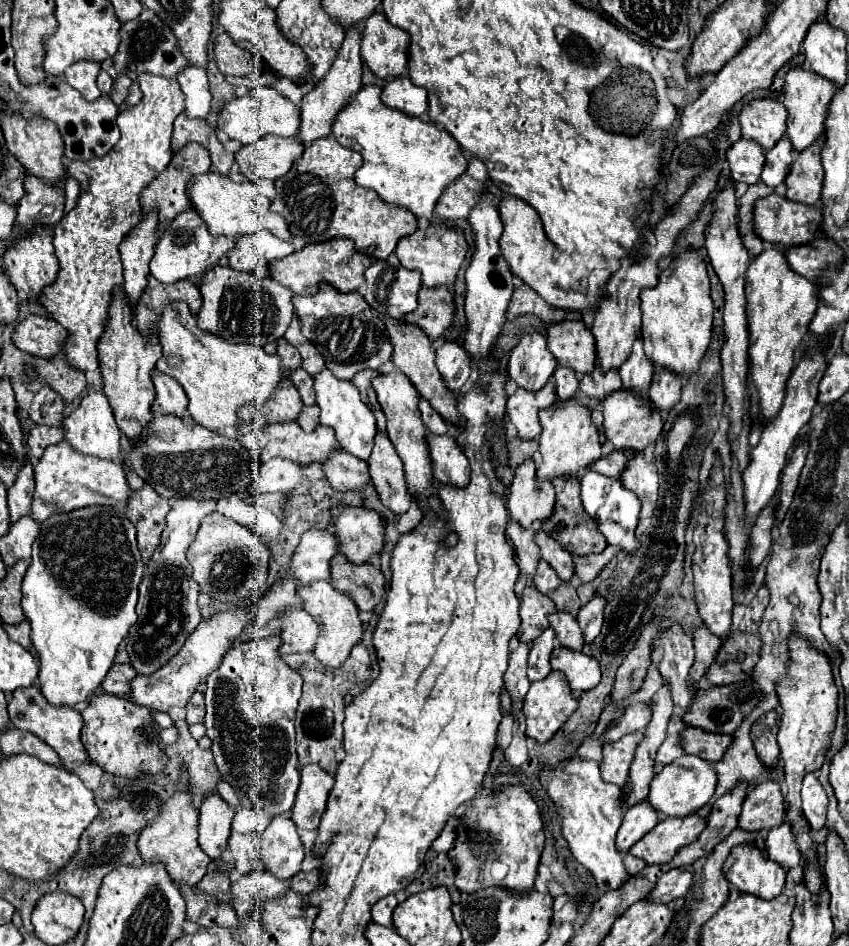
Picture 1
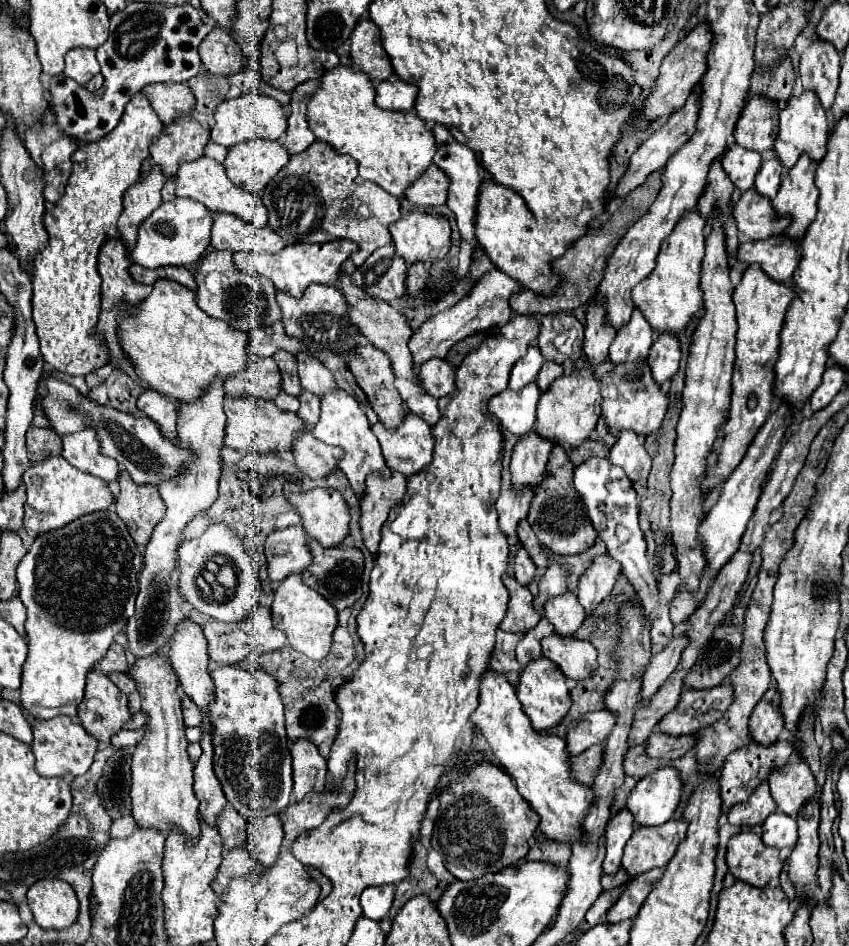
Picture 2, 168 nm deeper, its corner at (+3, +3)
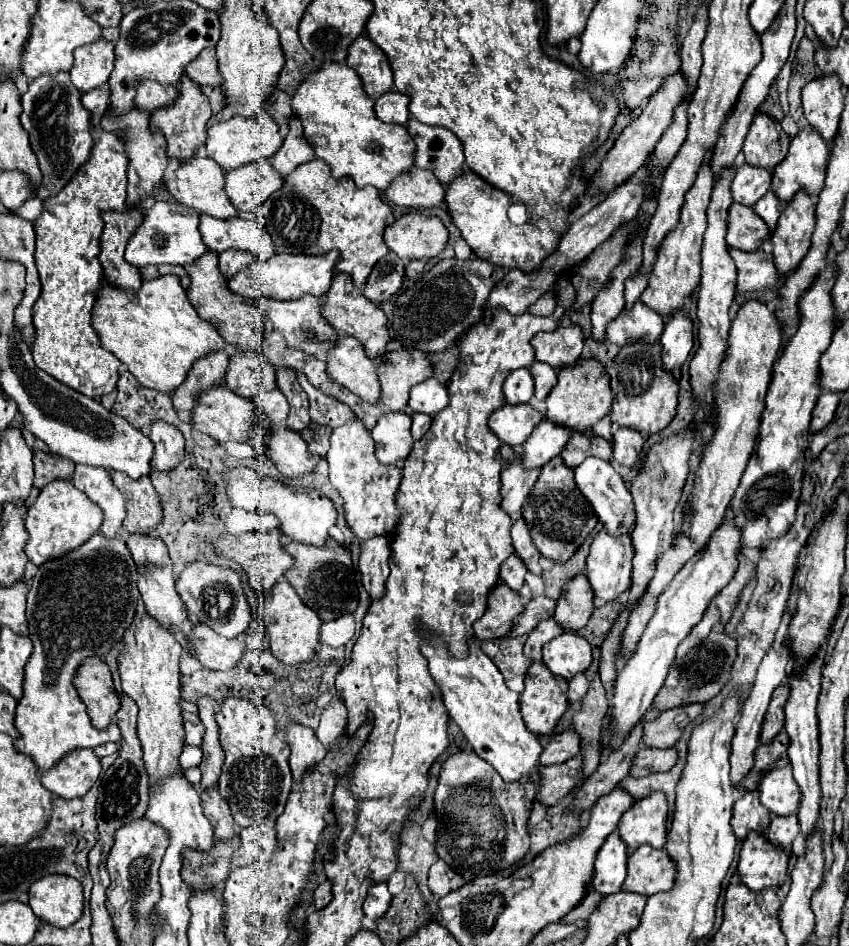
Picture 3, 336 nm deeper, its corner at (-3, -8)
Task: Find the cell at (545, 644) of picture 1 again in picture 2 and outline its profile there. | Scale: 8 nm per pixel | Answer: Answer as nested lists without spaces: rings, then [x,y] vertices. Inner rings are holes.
[[[541,617],[539,623],[533,629],[529,629],[529,633],[523,635],[523,639],[517,643],[517,661],[521,663],[521,667],[525,667],[529,661],[541,657],[541,643],[539,641],[551,633],[555,633],[553,625],[545,617]]]

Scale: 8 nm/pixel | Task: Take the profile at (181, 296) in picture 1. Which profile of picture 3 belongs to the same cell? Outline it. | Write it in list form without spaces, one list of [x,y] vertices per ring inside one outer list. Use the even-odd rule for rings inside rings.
[[[159,266],[157,272],[159,272],[161,276],[163,276],[163,274],[175,274],[175,276],[181,280],[183,288],[185,288],[185,290],[189,288],[189,276],[187,276],[187,272],[183,270],[183,266]]]

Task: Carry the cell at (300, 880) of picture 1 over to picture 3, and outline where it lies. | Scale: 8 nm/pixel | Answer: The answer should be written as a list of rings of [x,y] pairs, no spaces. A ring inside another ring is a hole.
[[[328,880],[321,883],[313,892],[313,902],[316,910],[323,909],[332,899],[332,884]]]

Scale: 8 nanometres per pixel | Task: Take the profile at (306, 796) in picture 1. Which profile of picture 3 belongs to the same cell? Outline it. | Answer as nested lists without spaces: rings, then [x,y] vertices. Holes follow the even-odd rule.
[[[291,724],[291,726],[287,726],[285,734],[287,734],[287,744],[291,746],[289,766],[291,766],[295,788],[297,788],[299,780],[311,768],[315,768],[315,764],[319,764],[319,760],[323,760],[325,748],[317,740],[317,736],[315,736],[315,732],[311,728],[305,728],[305,726],[299,726],[299,724]]]

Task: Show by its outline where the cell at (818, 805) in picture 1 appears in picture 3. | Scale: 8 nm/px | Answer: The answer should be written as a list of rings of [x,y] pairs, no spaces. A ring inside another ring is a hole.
[[[791,766],[771,768],[759,782],[759,798],[761,804],[777,816],[797,814],[801,792],[791,774]]]

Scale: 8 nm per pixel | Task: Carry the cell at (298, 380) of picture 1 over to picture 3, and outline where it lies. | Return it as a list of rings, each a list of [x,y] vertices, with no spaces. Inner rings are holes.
[[[311,422],[311,424],[301,432],[301,436],[305,436],[305,440],[307,440],[307,444],[309,444],[309,450],[321,454],[321,458],[325,458],[325,454],[327,454],[327,450],[329,450],[329,434],[331,434],[329,428],[325,428],[325,426],[321,426],[321,424],[315,424],[315,422]]]

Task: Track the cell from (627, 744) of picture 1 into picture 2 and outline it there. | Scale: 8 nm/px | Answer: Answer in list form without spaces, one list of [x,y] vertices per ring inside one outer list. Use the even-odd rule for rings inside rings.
[[[593,745],[593,747],[585,749],[583,753],[569,757],[571,775],[573,775],[573,779],[577,783],[583,783],[583,785],[591,785],[593,783],[593,777],[597,775],[599,763],[601,763],[601,757],[603,757],[601,751],[603,751],[601,745]]]

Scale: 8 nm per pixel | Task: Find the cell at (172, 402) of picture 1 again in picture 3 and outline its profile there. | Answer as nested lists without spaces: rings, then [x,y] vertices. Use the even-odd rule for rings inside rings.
[[[157,420],[149,428],[149,438],[155,444],[153,470],[171,470],[185,458],[185,440],[183,434],[165,420]]]

